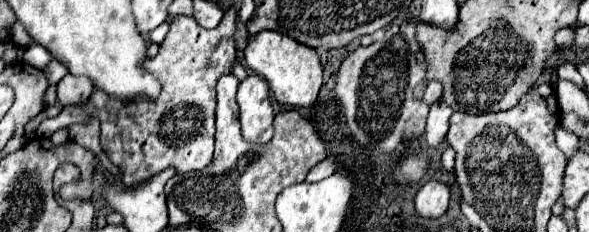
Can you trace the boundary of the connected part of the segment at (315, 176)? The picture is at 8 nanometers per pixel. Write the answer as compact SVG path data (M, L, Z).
M324 159L324 161L320 161L320 163L308 173L306 181L308 181L308 183L320 181L320 179L324 179L324 177L330 177L334 171L336 171L336 169L334 169L334 161L332 161L332 159Z

